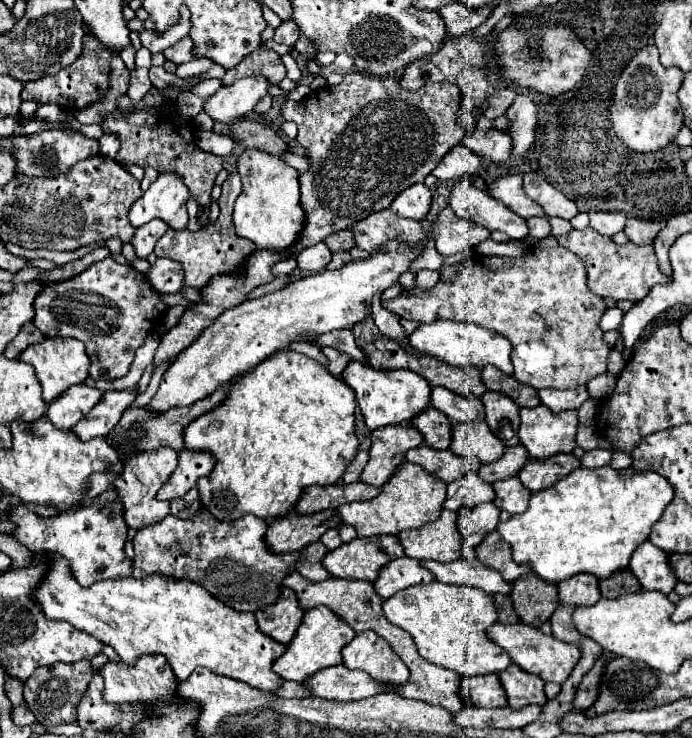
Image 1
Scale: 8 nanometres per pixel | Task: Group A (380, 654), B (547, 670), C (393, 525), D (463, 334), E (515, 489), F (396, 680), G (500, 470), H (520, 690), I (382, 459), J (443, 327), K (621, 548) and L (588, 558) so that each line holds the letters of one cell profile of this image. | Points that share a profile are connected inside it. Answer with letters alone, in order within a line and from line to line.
A F
B
C
D J
E
G
H
I
K L

